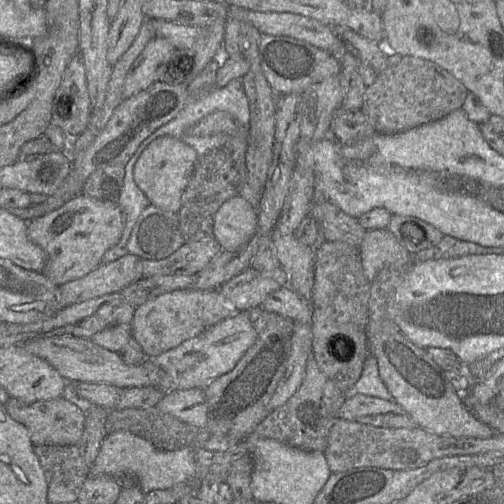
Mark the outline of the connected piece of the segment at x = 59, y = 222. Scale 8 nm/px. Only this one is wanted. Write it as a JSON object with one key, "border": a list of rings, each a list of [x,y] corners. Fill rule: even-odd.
{"border":[[[83,193],[65,203],[59,209],[28,222],[29,239],[46,253],[46,264],[41,273],[54,285],[62,285],[82,278],[97,268],[107,250],[115,246],[123,232],[124,216],[118,203],[95,199]]]}

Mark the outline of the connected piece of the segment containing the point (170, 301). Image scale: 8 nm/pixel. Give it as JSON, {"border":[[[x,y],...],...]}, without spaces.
{"border":[[[218,288],[197,290],[176,289],[151,299],[136,309],[131,330],[147,358],[154,358],[203,333],[209,327],[241,312],[226,299]]]}

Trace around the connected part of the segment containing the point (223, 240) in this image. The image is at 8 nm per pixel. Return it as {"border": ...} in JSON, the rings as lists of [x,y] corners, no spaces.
{"border":[[[239,194],[225,201],[215,214],[213,235],[223,251],[242,249],[254,236],[256,209]]]}

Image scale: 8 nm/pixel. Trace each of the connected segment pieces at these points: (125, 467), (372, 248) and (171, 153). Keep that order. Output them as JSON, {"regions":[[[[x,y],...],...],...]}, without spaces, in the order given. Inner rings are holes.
{"regions":[[[[117,431],[105,436],[93,466],[97,467],[97,473],[135,476],[139,487],[146,494],[153,490],[171,489],[176,484],[192,481],[196,469],[195,453],[195,445],[162,451],[142,437],[127,431]]],[[[387,228],[367,230],[359,249],[368,282],[377,277],[386,263],[397,261],[399,267],[410,255]]],[[[162,136],[151,142],[134,167],[134,180],[151,205],[170,212],[178,212],[182,194],[193,171],[197,152],[184,141]]]]}

